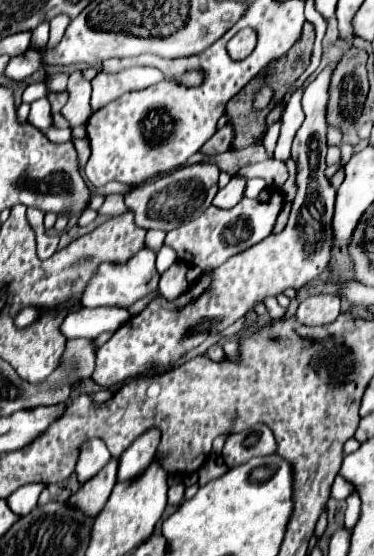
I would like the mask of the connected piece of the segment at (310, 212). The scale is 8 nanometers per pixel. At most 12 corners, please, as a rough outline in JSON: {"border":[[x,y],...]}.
{"border":[[328,63],[292,143],[288,225],[158,293],[96,353],[110,387],[164,369],[322,275],[336,189],[324,177]]}

